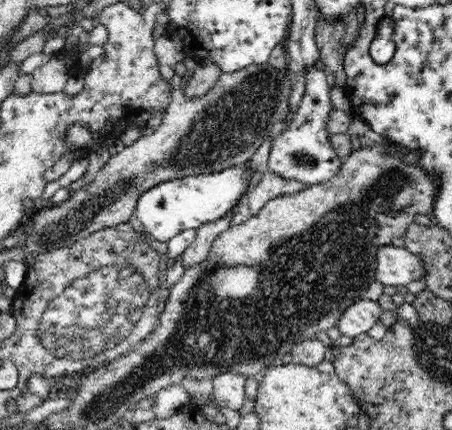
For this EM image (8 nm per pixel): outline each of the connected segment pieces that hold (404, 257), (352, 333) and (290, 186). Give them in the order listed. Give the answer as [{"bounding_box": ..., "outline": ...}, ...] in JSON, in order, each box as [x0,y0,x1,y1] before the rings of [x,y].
[{"bounding_box":[375,244,424,286],"outline":[[[390,244],[376,250],[375,280],[388,286],[408,286],[414,280],[424,278],[424,259],[406,247]]]},{"bounding_box":[336,298,382,337],"outline":[[[361,298],[356,304],[346,308],[338,318],[336,327],[342,336],[356,337],[369,330],[381,320],[382,307],[378,301]]]},{"bounding_box":[248,171,308,216],"outline":[[[267,171],[262,174],[262,178],[258,180],[256,187],[249,192],[248,203],[250,214],[252,214],[252,216],[258,214],[258,212],[262,210],[264,204],[274,198],[307,191],[308,188],[308,185],[299,180],[282,178],[277,174]]]}]

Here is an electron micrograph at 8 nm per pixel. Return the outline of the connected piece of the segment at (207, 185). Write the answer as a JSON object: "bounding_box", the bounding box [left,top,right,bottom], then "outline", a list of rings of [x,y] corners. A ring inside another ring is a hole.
{"bounding_box":[133,164,250,242],"outline":[[[244,164],[220,172],[163,181],[140,196],[133,215],[142,223],[146,236],[168,242],[183,230],[197,229],[226,216],[244,196],[250,173]]]}

